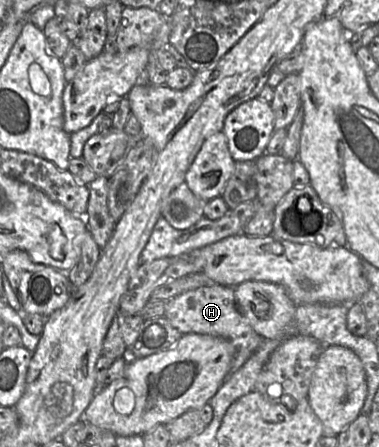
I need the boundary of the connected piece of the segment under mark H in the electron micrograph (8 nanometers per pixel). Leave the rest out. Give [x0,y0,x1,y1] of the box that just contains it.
[164,284,265,351]

